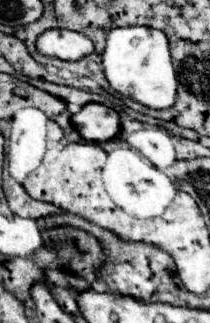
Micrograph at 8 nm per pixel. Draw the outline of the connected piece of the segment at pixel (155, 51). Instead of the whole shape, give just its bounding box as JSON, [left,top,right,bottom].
[103,26,177,110]

